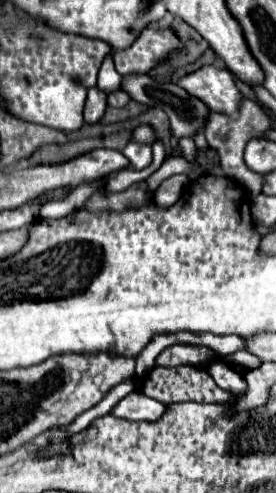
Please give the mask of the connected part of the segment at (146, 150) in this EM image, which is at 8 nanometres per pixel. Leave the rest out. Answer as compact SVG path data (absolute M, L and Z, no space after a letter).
M128 143L122 151L130 165L134 169L146 169L152 163L152 147L150 145L138 145L138 143Z

